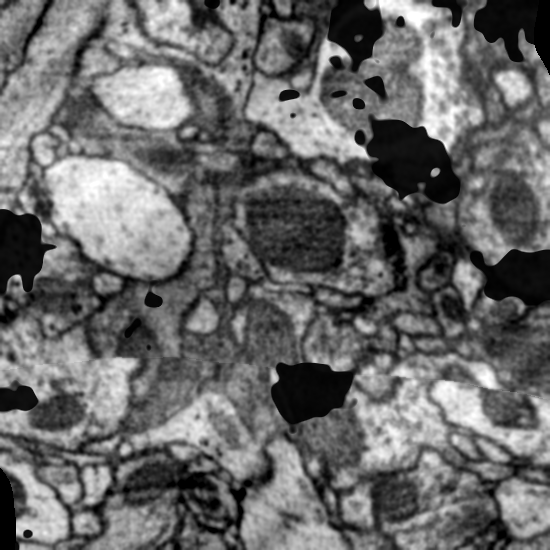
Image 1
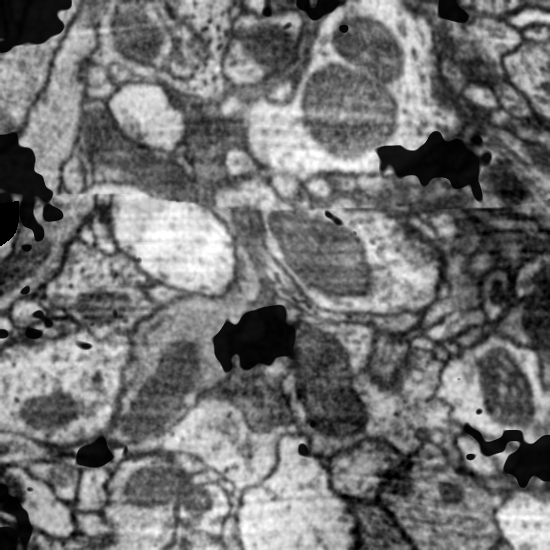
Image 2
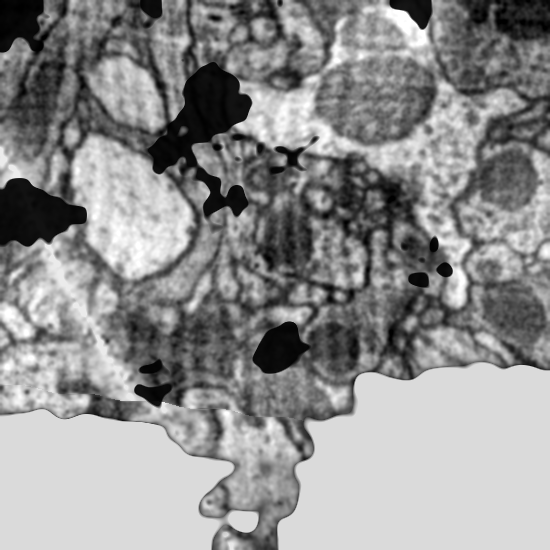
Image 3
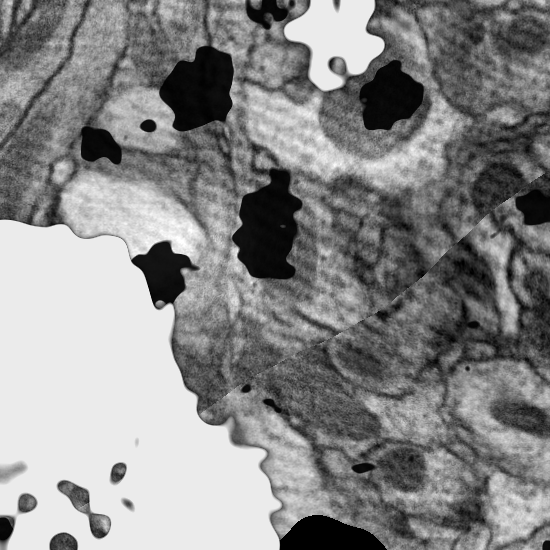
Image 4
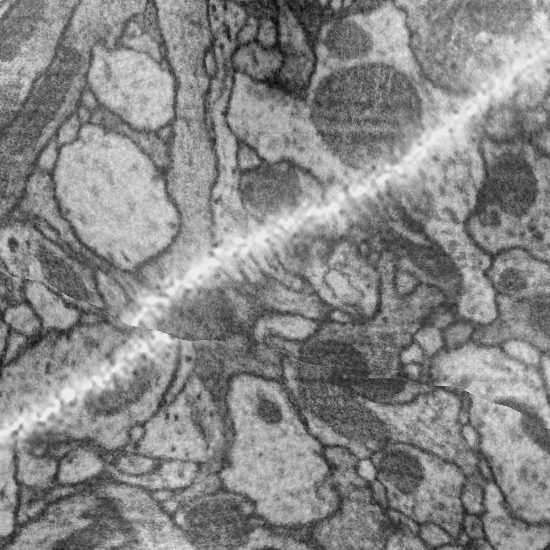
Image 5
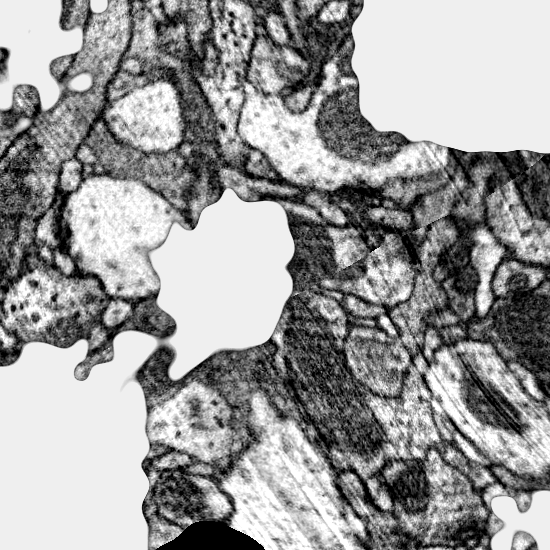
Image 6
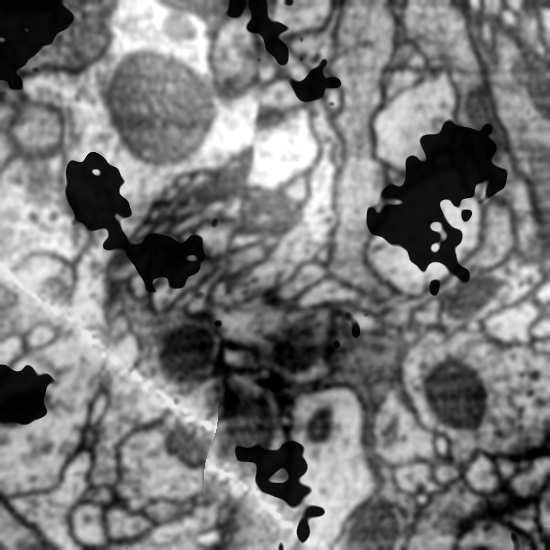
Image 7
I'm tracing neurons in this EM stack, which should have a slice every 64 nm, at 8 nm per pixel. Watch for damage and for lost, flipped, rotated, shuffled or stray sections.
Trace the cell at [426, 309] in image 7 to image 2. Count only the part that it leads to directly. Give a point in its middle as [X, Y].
[161, 295]

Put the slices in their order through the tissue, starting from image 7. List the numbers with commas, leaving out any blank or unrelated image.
7, 5, 3, 4, 6, 1, 2

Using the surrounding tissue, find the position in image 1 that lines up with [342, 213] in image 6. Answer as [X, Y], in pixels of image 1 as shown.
[356, 194]

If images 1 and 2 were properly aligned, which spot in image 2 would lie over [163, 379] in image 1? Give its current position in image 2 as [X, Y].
[160, 382]

